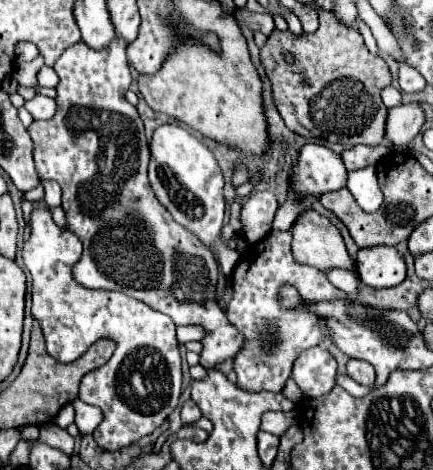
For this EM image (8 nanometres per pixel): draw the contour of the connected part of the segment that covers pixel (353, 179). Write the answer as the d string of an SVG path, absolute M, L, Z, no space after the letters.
M375 167L351 171L347 175L347 189L355 199L363 199L363 211L377 211L383 203L383 193L377 183Z

